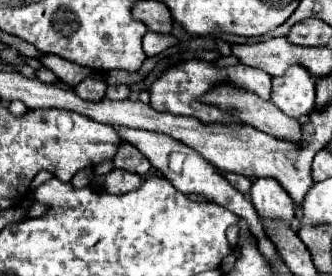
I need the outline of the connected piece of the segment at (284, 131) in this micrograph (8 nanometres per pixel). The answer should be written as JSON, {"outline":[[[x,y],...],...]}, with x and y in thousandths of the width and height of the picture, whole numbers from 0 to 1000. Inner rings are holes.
{"outline":[[[660,301],[636,337],[611,344],[623,380],[660,380],[660,395],[708,395],[720,409],[720,438],[744,446],[792,482],[846,504],[907,504],[907,446],[852,417],[816,366],[780,359],[768,337]]]}

